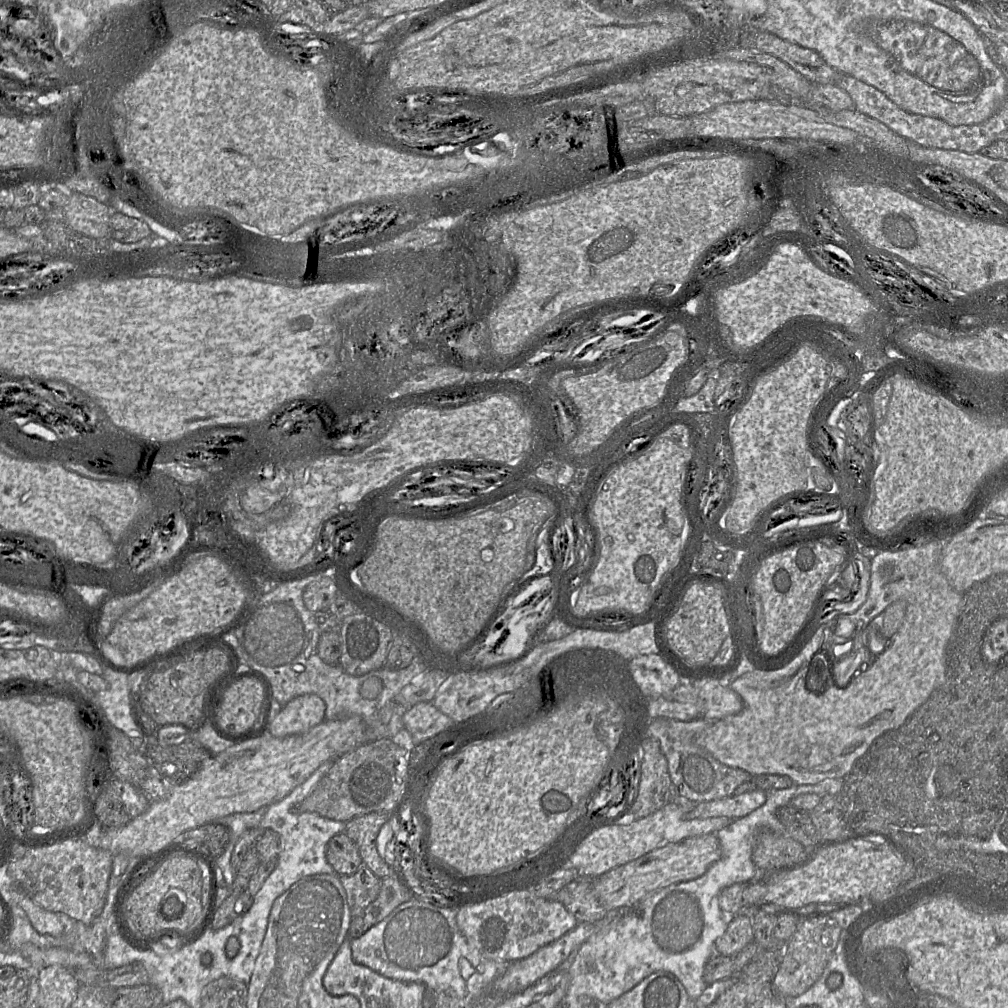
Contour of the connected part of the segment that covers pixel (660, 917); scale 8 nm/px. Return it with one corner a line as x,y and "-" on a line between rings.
843,778
825,779
816,784
794,784
784,789
771,789
766,792
766,801
759,808
743,817
734,819
728,826
716,832
722,855
707,871
698,878
683,881
655,890
643,897
631,909
619,911
620,915
605,928
589,937
576,952
555,970
566,970
569,973
569,986
564,1003
577,1001
578,997
591,997
604,1005
631,990
649,975
666,971
672,973
684,986
689,997
696,1000
706,989
704,967
714,954
715,941
723,935
728,924
737,914
723,912
718,903
718,895
722,889
735,883
749,883
759,873
752,861
755,836
761,830
773,830
785,834
784,826
777,817
777,811
790,803
800,794
815,793
820,796
839,795
844,786

